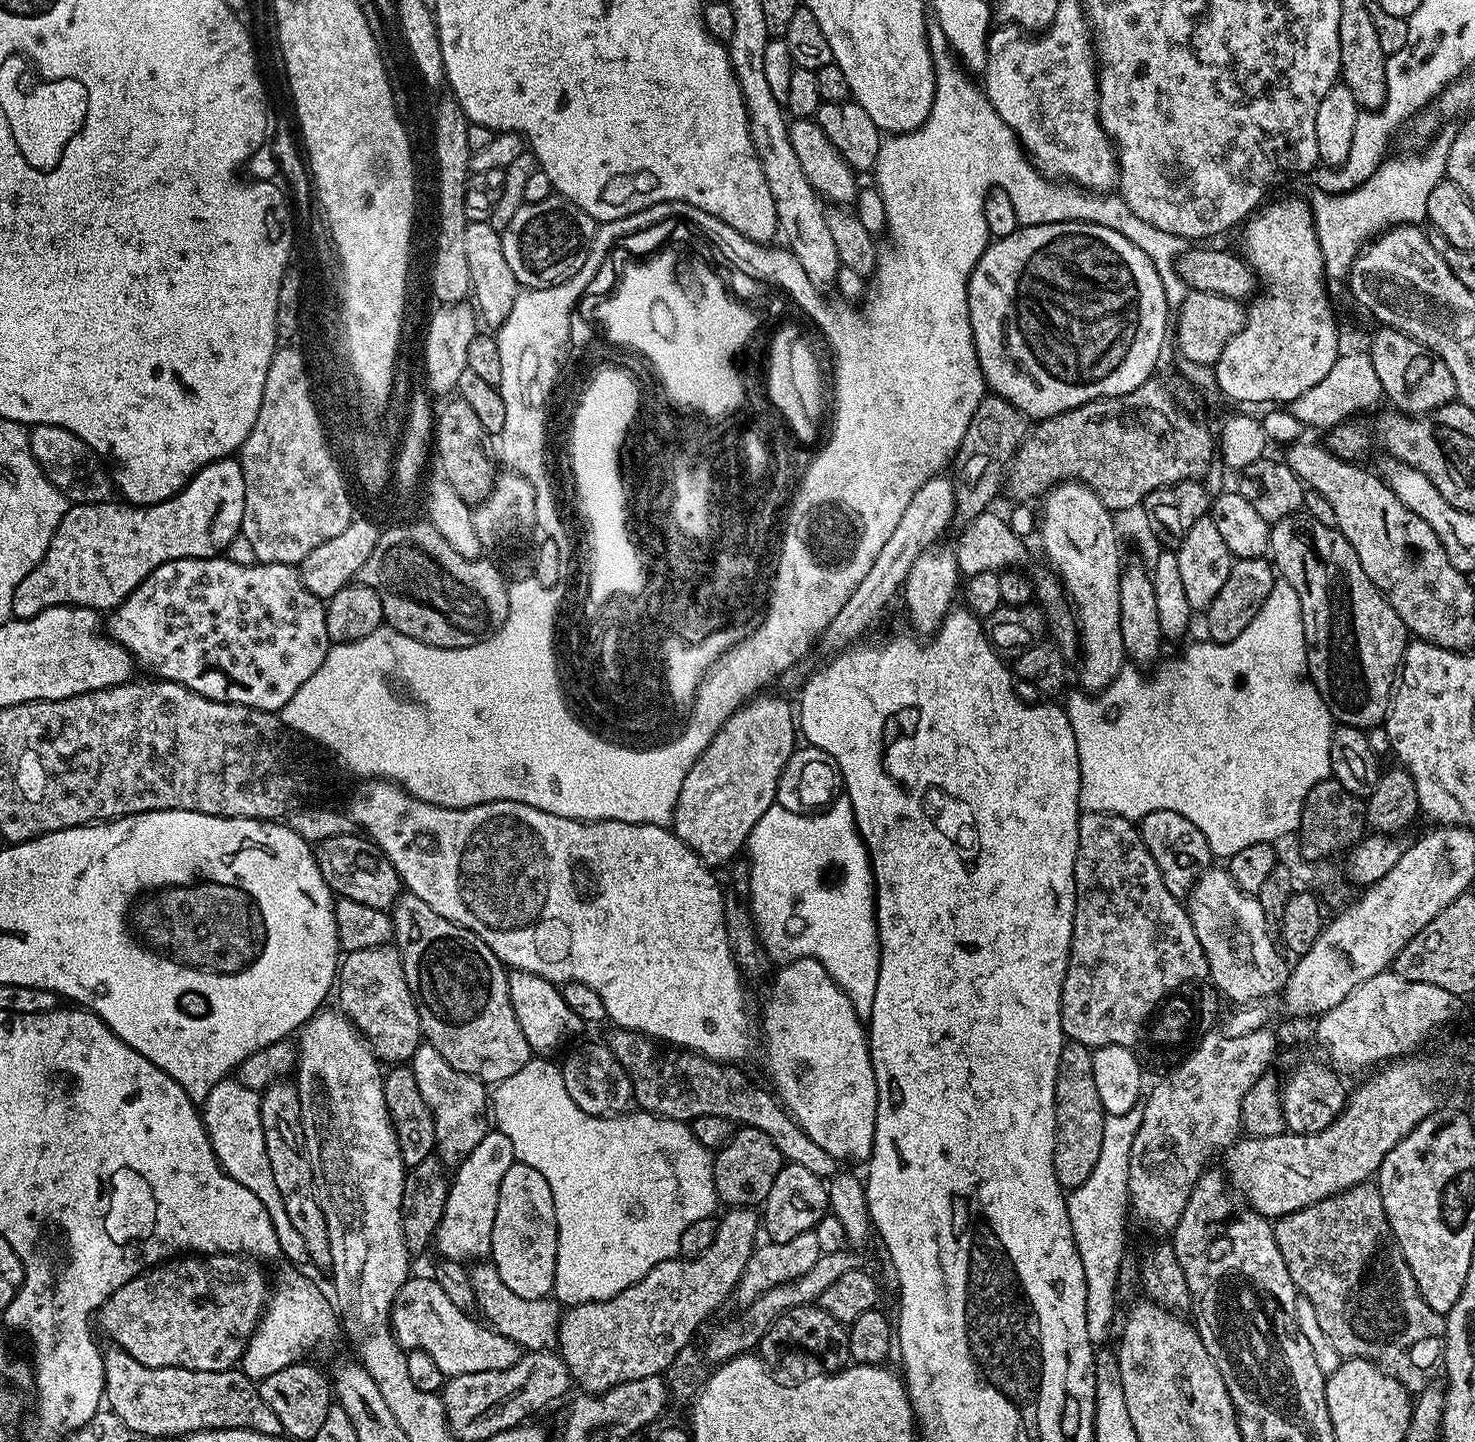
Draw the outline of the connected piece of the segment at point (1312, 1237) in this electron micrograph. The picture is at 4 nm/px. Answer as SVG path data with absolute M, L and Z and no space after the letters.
M1375 1183L1355 1184L1335 1196L1327 1196L1275 1221L1278 1250L1286 1258L1286 1270L1296 1284L1297 1293L1318 1317L1320 1336L1330 1338L1332 1348L1341 1358L1370 1360L1383 1372L1388 1372L1409 1393L1418 1394L1433 1383L1432 1367L1444 1355L1444 1321L1441 1313L1430 1310L1410 1274L1410 1266L1398 1246Z

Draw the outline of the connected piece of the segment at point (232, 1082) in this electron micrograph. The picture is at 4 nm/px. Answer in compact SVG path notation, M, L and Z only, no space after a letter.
M229 1078L218 1082L214 1090L208 1091L202 1100L202 1119L204 1131L207 1132L214 1154L220 1167L234 1182L242 1182L262 1206L266 1206L266 1214L270 1214L270 1222L274 1222L274 1234L278 1234L280 1256L289 1265L304 1266L309 1263L306 1241L298 1234L298 1229L290 1222L290 1214L286 1214L286 1205L282 1202L282 1194L278 1194L278 1186L274 1186L274 1174L270 1170L270 1158L266 1158L266 1134L262 1134L262 1114L260 1113L260 1092L248 1088L239 1079Z

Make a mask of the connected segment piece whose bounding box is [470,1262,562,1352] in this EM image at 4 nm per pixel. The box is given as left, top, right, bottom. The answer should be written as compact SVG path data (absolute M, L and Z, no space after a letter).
M490 1262L477 1263L471 1269L470 1275L476 1295L475 1307L480 1308L479 1315L498 1334L510 1338L515 1344L520 1345L521 1349L530 1352L547 1352L557 1347L556 1335L562 1308L555 1299L518 1298L518 1294L514 1294L514 1290L509 1290L506 1282L498 1278L498 1270Z

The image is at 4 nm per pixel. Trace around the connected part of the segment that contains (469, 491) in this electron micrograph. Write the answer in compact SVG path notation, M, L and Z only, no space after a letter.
M454 398L444 408L439 409L434 432L436 460L442 466L441 475L450 482L458 496L467 504L478 505L488 496L498 475L496 444L493 437L482 426L474 410L464 400Z

